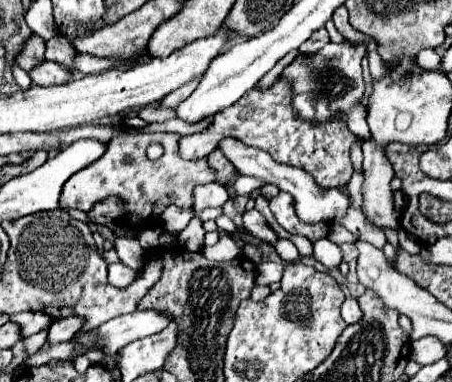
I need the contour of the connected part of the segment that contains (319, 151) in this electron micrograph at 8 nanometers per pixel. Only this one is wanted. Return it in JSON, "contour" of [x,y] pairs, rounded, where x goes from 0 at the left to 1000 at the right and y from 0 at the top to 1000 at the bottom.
{"contour":[[[622,202],[591,238],[564,228],[555,233],[555,243],[542,243],[520,275],[485,291],[471,306],[458,343],[405,353],[396,369],[396,406],[405,416],[449,416],[480,390],[480,374],[493,359],[520,359],[542,380],[591,395],[613,427],[675,442],[697,463],[697,474],[710,490],[768,484],[781,458],[772,395],[777,380],[790,369],[790,359],[746,312],[723,317],[715,327],[688,327],[653,312],[639,264],[644,264],[644,223],[635,223],[635,212],[626,212]]]}

